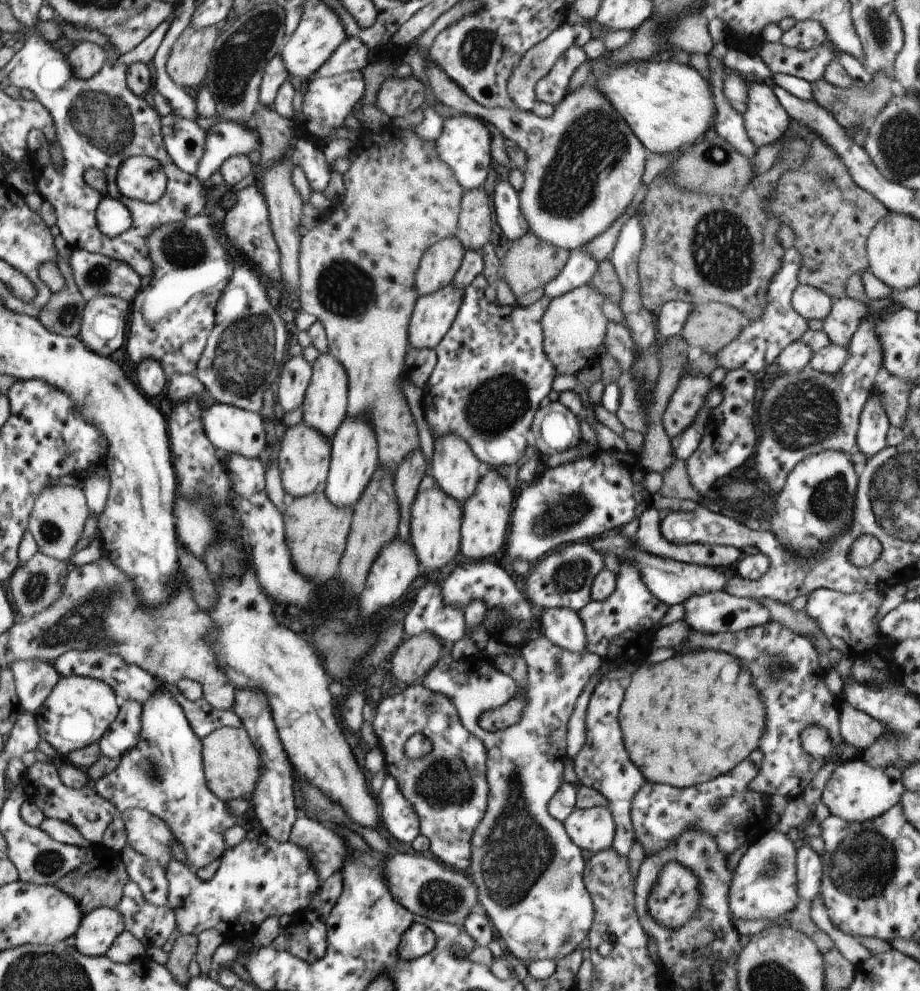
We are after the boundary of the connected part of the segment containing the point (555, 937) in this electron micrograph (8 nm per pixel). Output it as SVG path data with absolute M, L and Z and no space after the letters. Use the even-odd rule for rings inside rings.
M543 634L529 640L519 652L527 666L523 686L519 686L511 676L497 672L491 660L487 658L455 660L449 654L449 650L445 650L437 658L429 674L423 678L423 686L433 692L445 694L453 702L461 726L483 744L487 756L487 774L485 774L485 780L489 780L487 808L483 820L477 824L475 834L471 836L471 864L465 872L471 884L475 884L475 896L479 902L477 906L491 922L493 934L503 944L505 954L511 954L525 966L529 966L535 960L549 960L557 964L573 950L579 950L579 944L585 938L589 938L589 928L593 924L593 904L583 884L583 872L585 872L583 854L569 840L563 822L551 818L547 814L547 808L551 798L565 784L563 774L565 774L565 762L569 760L567 724L575 710L575 702L583 692L591 674L595 674L595 670L603 664L603 660L595 654L579 656L579 654L565 652L557 648L557 644L551 644ZM515 698L521 698L521 714L517 724L491 734L481 730L481 726L477 724L481 712L495 706L503 706Z

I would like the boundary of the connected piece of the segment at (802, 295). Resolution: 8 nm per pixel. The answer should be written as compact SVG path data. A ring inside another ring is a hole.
M797 284L789 296L791 308L805 320L823 320L831 310L831 300L821 290Z

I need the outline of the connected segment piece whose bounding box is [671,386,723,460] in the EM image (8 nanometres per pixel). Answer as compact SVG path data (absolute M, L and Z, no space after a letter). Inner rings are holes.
M719 386L711 390L711 394L707 396L707 402L705 402L705 408L701 408L701 412L697 414L697 418L693 420L691 426L687 426L681 434L677 434L673 440L671 440L671 448L673 448L673 454L677 460L687 460L699 446L701 442L701 436L705 432L705 424L709 420L707 412L715 406L721 404L721 398L723 394L719 394Z

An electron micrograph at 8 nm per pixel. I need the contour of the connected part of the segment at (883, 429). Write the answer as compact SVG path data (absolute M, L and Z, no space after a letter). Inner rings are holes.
M871 396L859 416L859 428L857 428L857 452L871 460L875 454L881 454L881 450L887 446L887 432L889 432L889 420L883 414L879 402L875 396Z

